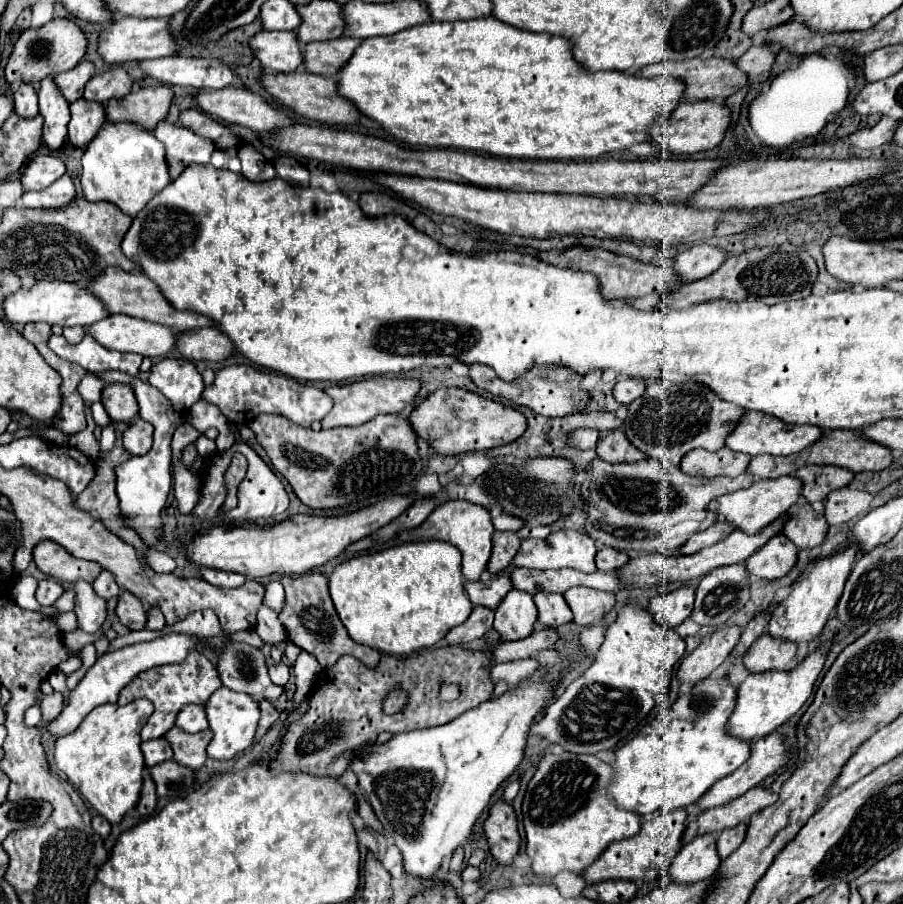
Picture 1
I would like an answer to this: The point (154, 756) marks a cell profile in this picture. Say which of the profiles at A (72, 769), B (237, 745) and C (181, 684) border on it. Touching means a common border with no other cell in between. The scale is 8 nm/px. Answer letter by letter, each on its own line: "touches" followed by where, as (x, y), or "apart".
A: touches (143, 755)
B: apart
C: touches (153, 738)

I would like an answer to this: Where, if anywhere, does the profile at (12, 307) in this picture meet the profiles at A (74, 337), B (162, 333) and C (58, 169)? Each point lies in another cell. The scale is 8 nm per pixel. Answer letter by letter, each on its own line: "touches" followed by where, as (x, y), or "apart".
A: touches (74, 325)
B: touches (97, 320)
C: apart

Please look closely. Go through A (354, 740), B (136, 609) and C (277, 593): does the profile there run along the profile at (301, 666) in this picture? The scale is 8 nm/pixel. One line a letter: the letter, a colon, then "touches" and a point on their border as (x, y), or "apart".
A: touches (315, 683)
B: apart
C: apart

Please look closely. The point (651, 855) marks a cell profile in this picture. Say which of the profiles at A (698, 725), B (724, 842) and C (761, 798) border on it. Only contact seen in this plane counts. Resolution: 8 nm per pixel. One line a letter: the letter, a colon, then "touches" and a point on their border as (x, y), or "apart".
A: touches (673, 810)
B: apart
C: touches (683, 833)

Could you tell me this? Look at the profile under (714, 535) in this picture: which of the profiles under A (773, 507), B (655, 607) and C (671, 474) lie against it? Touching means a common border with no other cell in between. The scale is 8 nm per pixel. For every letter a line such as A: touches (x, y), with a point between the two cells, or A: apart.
A: touches (729, 522)
B: apart
C: touches (697, 532)

